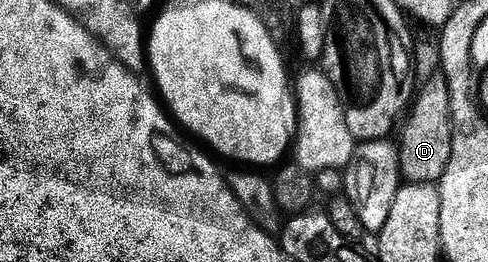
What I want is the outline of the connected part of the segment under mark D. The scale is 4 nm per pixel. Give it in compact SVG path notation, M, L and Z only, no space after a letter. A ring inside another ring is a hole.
M435 74L419 87L405 122L398 141L401 177L410 184L435 185L441 181L452 154L451 100L447 82L441 74Z

